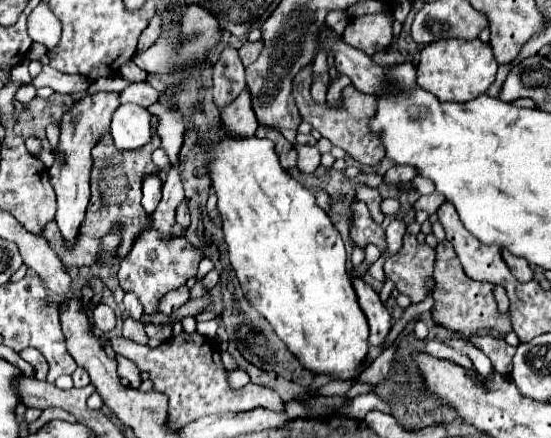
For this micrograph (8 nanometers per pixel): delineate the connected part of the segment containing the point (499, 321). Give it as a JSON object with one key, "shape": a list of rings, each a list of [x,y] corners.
{"shape":[[[441,241],[435,247],[435,291],[433,291],[433,299],[435,305],[431,309],[431,319],[435,321],[435,325],[441,325],[453,333],[463,335],[465,339],[477,333],[497,333],[497,335],[507,335],[511,331],[511,323],[507,315],[499,315],[497,313],[497,303],[495,303],[495,295],[493,295],[493,285],[485,283],[485,281],[473,281],[465,275],[457,253],[453,249],[453,245],[449,241]]]}

